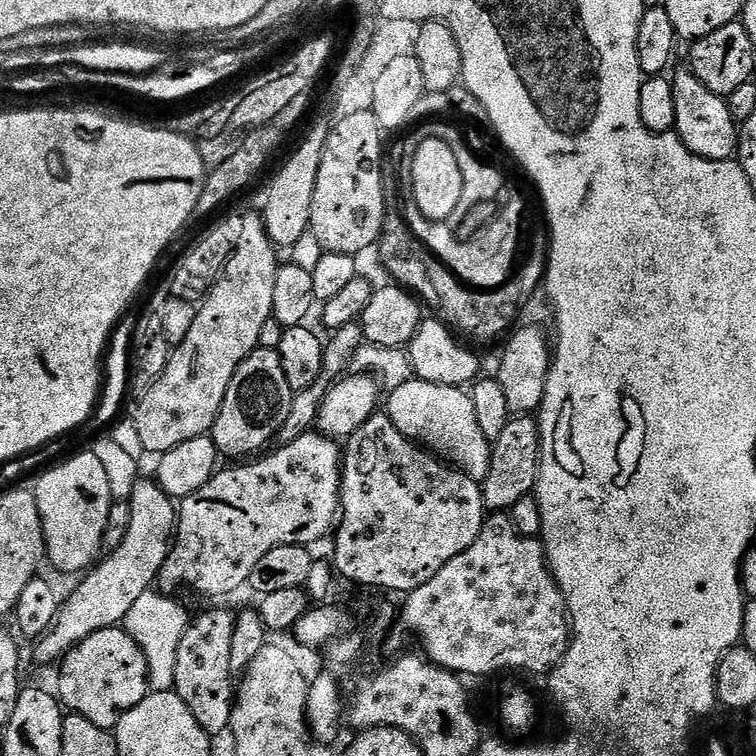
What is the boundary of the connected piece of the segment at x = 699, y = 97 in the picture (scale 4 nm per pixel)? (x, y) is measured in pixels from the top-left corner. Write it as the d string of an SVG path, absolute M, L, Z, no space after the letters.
M676 80L672 85L674 102L676 103L675 133L680 141L707 160L730 160L737 154L738 120L732 117L732 108L729 101L718 92L712 92L701 80Z

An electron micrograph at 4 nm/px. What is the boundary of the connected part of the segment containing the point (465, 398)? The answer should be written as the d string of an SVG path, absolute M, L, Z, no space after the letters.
M408 379L404 385L391 389L392 398L386 402L387 419L396 422L400 416L399 423L403 431L413 437L421 436L424 440L480 440L482 435L478 418L475 416L474 402L471 395L467 391L464 393L464 390L463 387L454 384Z

